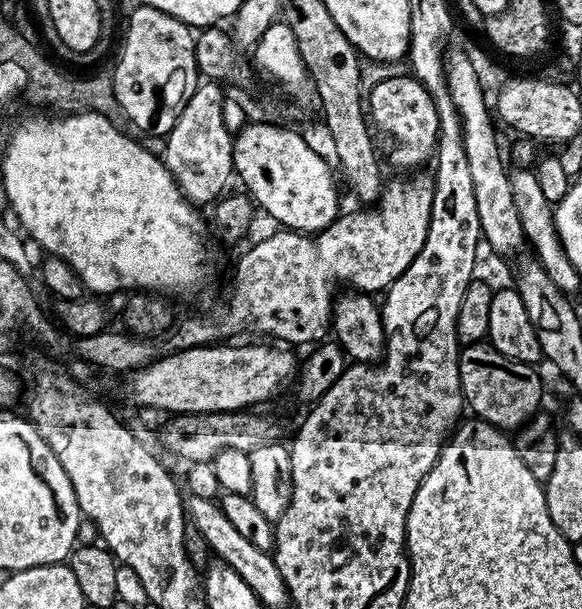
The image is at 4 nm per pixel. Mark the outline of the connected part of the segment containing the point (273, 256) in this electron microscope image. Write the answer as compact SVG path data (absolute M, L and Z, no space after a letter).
M413 173L404 181L390 180L381 189L378 203L371 208L357 208L341 213L330 226L314 237L295 230L280 228L276 234L263 242L249 245L240 256L236 269L232 272L232 285L221 304L213 306L209 312L188 316L177 323L177 349L203 348L209 344L231 341L239 332L256 330L274 336L281 343L316 344L323 341L331 329L332 305L334 303L335 282L344 282L355 291L378 294L385 291L397 280L410 262L417 257L429 233L429 218L432 217L433 186L435 179L428 173Z

